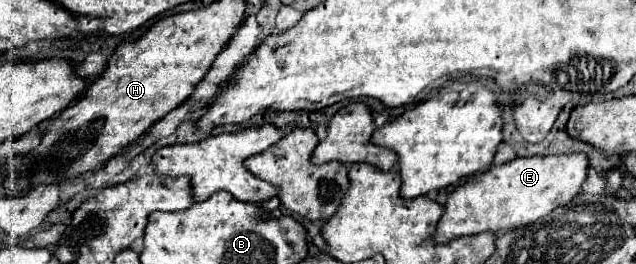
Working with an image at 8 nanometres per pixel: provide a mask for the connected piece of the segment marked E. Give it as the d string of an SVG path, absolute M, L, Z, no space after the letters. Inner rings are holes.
M568 153L568 155L546 155L546 157L516 157L510 163L490 167L488 171L470 177L464 185L456 187L446 203L444 203L444 213L438 221L436 233L434 233L434 243L448 243L456 237L466 237L466 235L478 235L478 233L496 233L496 231L510 231L524 227L550 211L554 211L560 205L568 205L580 191L580 185L586 179L588 171L588 159L584 153Z

